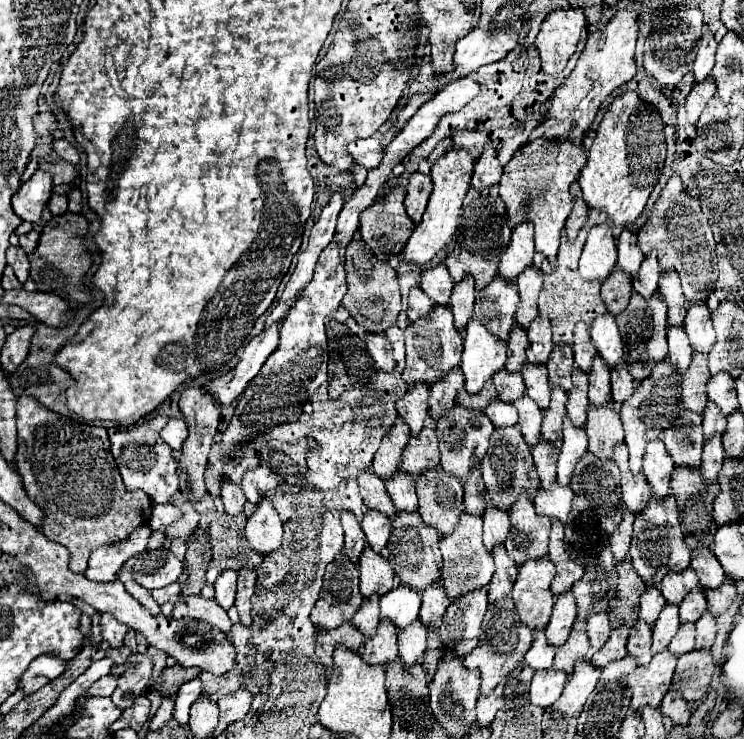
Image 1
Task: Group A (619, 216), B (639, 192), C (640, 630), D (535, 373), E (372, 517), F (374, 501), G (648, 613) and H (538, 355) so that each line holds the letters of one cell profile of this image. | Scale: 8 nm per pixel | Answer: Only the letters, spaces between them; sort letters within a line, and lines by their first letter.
A B
C
D
E
F
G
H

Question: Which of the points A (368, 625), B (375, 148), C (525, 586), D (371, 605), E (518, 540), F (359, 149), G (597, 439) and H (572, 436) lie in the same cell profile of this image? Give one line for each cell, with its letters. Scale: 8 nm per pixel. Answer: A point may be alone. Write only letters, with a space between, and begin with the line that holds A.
A D
B F
C
E
G
H

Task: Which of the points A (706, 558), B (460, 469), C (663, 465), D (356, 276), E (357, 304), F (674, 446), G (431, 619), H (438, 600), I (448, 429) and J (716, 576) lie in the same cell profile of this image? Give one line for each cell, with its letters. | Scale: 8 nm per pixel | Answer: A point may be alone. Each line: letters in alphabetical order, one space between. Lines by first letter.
A J
B I
C
D E
F
G H

